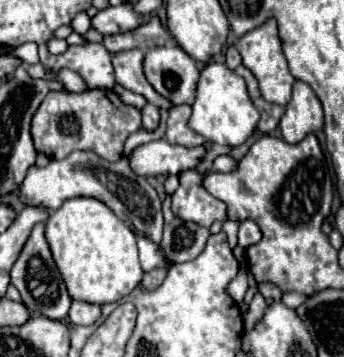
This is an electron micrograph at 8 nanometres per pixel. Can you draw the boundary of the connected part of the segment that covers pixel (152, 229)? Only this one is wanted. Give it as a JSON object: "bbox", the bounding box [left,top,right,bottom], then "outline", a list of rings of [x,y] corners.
{"bbox":[18,152,162,244],"outline":[[[72,152],[64,160],[50,160],[46,168],[32,166],[28,170],[26,180],[20,186],[18,192],[20,200],[28,206],[42,206],[46,210],[56,210],[62,206],[64,200],[76,198],[76,196],[92,196],[96,200],[102,200],[116,216],[130,226],[130,230],[136,236],[146,236],[152,242],[160,244],[162,240],[162,206],[156,190],[146,182],[146,178],[136,176],[128,160],[122,158],[118,162],[108,162],[98,158],[94,152]]]}

